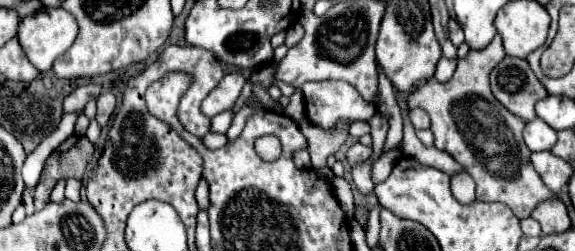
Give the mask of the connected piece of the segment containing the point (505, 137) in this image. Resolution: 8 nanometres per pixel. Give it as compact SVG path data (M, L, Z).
M496 35L494 41L484 51L470 51L464 59L458 59L456 73L450 81L440 83L436 79L430 79L426 85L418 87L412 95L408 95L408 105L422 107L428 111L430 121L432 121L430 129L434 133L434 147L452 155L472 175L472 179L476 181L476 199L478 201L506 203L514 211L516 217L524 219L524 217L530 217L532 209L538 203L554 199L556 195L552 191L548 191L548 187L544 187L544 183L536 175L532 163L528 163L530 151L522 139L522 129L526 123L522 119L516 119L516 115L512 117L512 113L508 113L508 109L504 109L490 91L490 71L504 57L506 57L506 53L502 47L502 39L500 39L500 35Z

